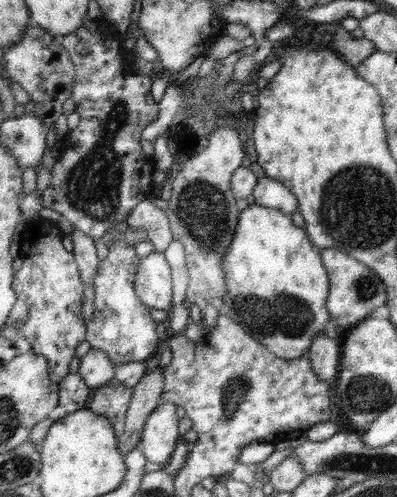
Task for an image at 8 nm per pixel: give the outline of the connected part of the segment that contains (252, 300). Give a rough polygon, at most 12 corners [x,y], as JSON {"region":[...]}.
{"region":[[239,213],[223,313],[275,357],[323,335],[329,278],[290,214]]}

